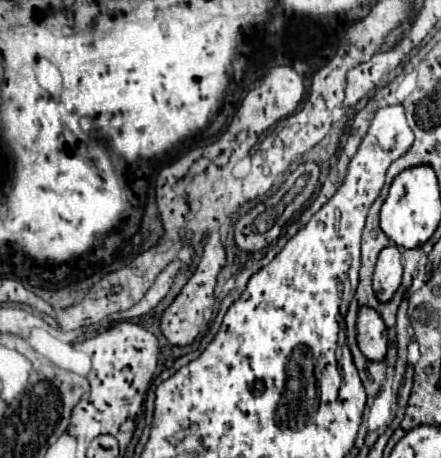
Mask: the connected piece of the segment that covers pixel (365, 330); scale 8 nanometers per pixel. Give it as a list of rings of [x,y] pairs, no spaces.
[[[363,306],[357,314],[357,342],[369,360],[377,362],[387,354],[387,326],[371,306]]]

